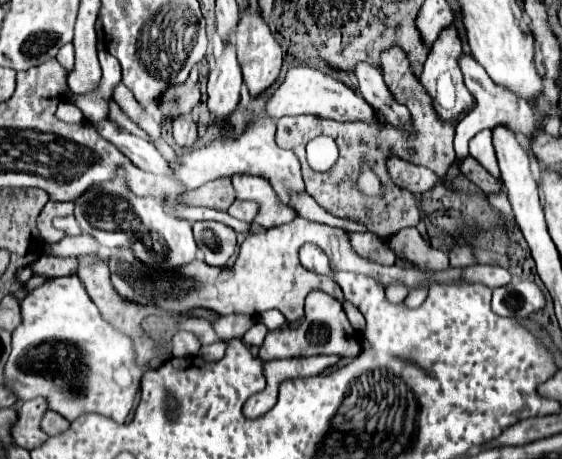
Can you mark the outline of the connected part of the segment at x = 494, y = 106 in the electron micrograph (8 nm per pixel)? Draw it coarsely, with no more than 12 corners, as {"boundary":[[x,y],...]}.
{"boundary":[[472,55],[458,63],[476,107],[456,127],[456,157],[478,131],[542,133],[524,97],[494,83]]}

